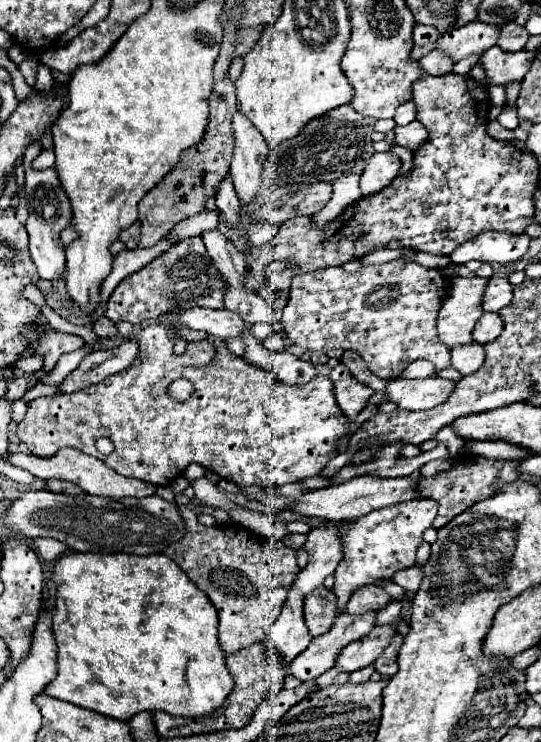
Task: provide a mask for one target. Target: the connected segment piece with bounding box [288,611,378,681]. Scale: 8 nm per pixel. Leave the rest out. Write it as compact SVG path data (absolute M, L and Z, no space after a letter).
M366 611L366 615L340 613L332 629L312 639L308 649L302 651L302 655L298 655L294 663L290 663L288 673L300 681L310 681L328 671L334 665L336 655L348 643L362 639L362 635L368 635L376 627L374 615L378 615L378 611Z

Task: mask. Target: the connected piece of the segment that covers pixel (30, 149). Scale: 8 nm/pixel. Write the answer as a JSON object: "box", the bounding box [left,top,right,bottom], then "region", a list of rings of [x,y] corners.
{"box":[23,142,70,279],"region":[[[38,142],[32,143],[27,147],[23,159],[24,169],[26,169],[24,199],[28,203],[28,213],[30,213],[26,221],[26,231],[30,237],[30,255],[38,269],[40,279],[58,279],[66,269],[66,251],[64,245],[60,243],[60,231],[70,225],[70,203],[54,169],[38,171],[32,167],[33,159],[41,150],[42,147]]]}

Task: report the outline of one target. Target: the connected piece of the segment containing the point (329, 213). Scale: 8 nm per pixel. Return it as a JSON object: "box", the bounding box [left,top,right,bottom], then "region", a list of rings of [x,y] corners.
{"box":[314,173,362,225],"region":[[[344,173],[340,175],[334,183],[334,195],[332,199],[328,201],[328,205],[318,211],[314,215],[314,219],[318,221],[318,225],[324,225],[326,221],[332,221],[334,215],[338,215],[342,209],[346,209],[348,205],[354,203],[354,199],[360,199],[362,193],[360,193],[360,187],[358,187],[358,175],[356,173]]]}

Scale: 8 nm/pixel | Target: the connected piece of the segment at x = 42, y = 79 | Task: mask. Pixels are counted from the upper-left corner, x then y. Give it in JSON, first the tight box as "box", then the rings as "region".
{"box":[34,59,54,91],"region":[[[38,59],[38,73],[36,73],[36,85],[34,85],[36,91],[46,91],[52,87],[52,83],[54,83],[52,71],[48,69],[48,65],[42,65]]]}

